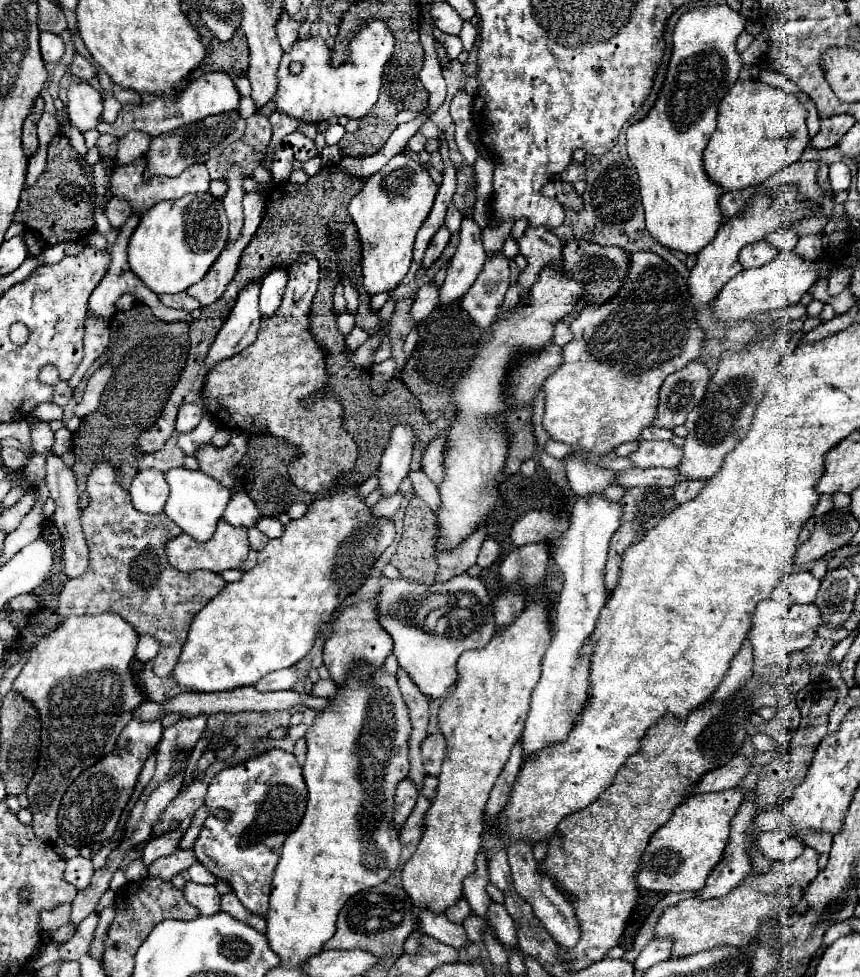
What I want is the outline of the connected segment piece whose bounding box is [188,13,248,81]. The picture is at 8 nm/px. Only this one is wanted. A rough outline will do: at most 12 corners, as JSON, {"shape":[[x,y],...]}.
{"shape":[[198,13],[190,23],[208,49],[188,81],[224,71],[232,77],[248,71],[248,45],[240,29],[230,41],[218,41]]}

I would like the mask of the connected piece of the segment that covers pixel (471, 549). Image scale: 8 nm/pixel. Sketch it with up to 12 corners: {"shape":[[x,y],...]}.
{"shape":[[478,527],[458,549],[438,553],[434,583],[450,581],[472,565],[484,539]]}

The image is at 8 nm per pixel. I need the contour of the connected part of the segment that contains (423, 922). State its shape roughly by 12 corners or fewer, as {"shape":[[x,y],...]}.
{"shape":[[420,909],[418,927],[456,949],[468,945],[464,927],[444,913]]}

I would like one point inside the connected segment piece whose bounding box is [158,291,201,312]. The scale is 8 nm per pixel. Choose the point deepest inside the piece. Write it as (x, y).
(183, 301)

